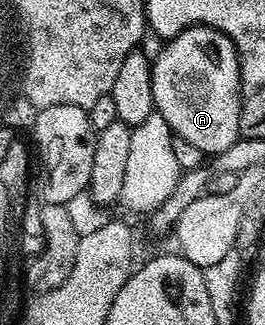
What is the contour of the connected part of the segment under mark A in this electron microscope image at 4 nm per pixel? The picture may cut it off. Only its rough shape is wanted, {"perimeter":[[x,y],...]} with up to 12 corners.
{"perimeter":[[214,27],[165,40],[157,114],[207,156],[240,138],[238,50]]}

